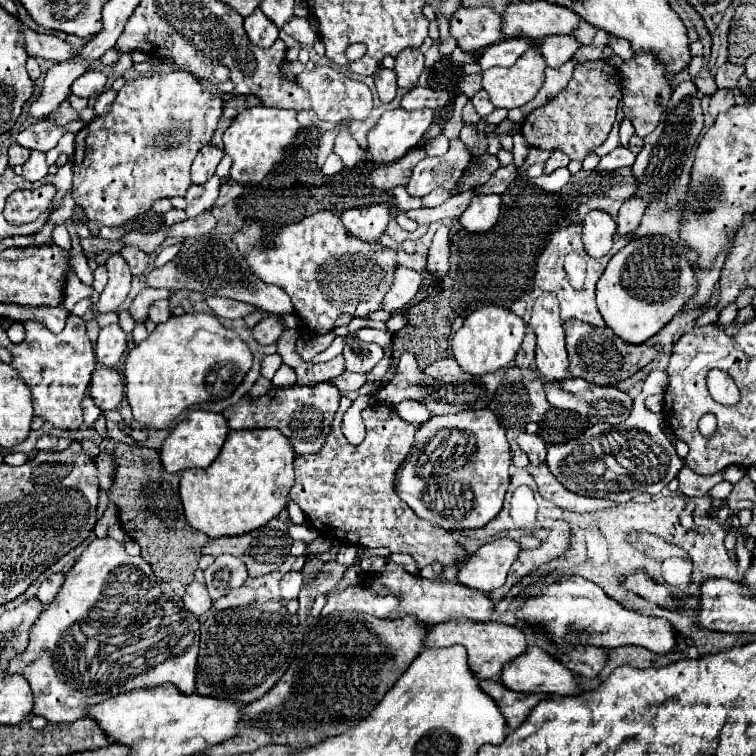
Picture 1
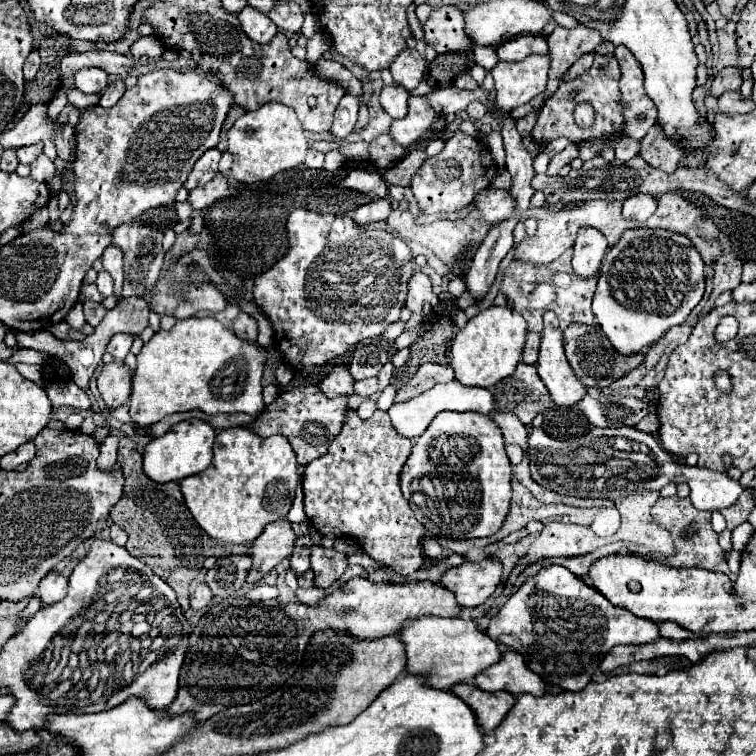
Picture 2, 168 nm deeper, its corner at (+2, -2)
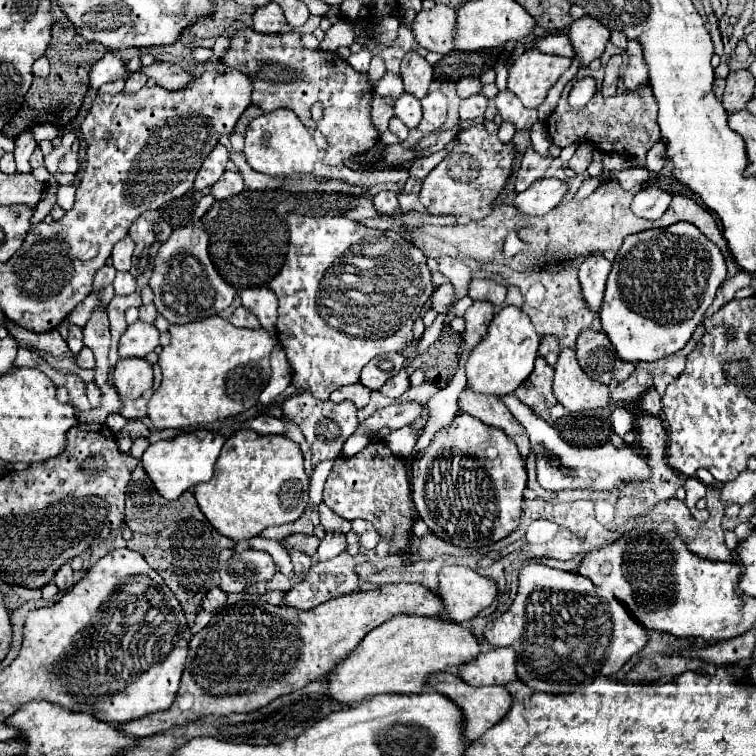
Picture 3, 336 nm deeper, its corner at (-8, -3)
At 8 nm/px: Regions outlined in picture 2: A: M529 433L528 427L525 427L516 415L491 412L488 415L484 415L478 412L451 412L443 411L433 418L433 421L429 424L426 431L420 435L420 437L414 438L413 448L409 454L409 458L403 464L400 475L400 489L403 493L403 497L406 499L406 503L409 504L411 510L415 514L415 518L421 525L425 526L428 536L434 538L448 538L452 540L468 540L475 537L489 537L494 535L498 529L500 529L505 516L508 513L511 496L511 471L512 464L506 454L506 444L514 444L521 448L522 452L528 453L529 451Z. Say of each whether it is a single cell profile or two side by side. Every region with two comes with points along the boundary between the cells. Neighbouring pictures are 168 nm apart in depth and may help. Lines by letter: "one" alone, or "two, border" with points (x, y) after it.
A: two, border (490, 414), (490, 418), (501, 431), (505, 444)

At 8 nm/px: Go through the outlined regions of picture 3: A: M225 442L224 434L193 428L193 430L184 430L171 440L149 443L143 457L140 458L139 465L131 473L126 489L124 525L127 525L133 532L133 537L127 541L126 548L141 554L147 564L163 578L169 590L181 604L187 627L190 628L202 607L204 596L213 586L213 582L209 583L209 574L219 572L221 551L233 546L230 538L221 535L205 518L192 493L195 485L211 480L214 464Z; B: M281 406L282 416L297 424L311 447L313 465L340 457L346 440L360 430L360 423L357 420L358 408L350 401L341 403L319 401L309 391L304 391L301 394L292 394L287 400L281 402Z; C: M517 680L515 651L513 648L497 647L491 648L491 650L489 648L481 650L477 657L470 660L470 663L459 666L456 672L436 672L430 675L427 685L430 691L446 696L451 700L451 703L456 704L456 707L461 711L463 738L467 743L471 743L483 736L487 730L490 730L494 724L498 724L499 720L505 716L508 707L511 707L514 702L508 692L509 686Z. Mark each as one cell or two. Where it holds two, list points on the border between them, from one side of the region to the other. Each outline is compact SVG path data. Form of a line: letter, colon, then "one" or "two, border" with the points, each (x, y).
A: two, border (140, 462), (140, 466), (154, 488), (165, 499), (176, 499), (185, 491), (191, 490)
B: one
C: two, border (456, 671), (470, 685), (498, 684), (508, 688)

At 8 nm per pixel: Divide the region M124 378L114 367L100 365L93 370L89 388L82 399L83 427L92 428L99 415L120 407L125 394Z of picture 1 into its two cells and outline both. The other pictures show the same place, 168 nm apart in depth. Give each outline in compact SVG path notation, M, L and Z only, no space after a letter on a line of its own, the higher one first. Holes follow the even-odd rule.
M100 365L93 370L88 389L94 405L102 412L116 410L125 394L124 378L116 368Z
M89 389L86 390L86 393L84 393L84 397L82 399L82 411L83 417L85 418L83 427L88 428L94 427L97 418L99 418L99 415L103 413L99 407L94 405Z

